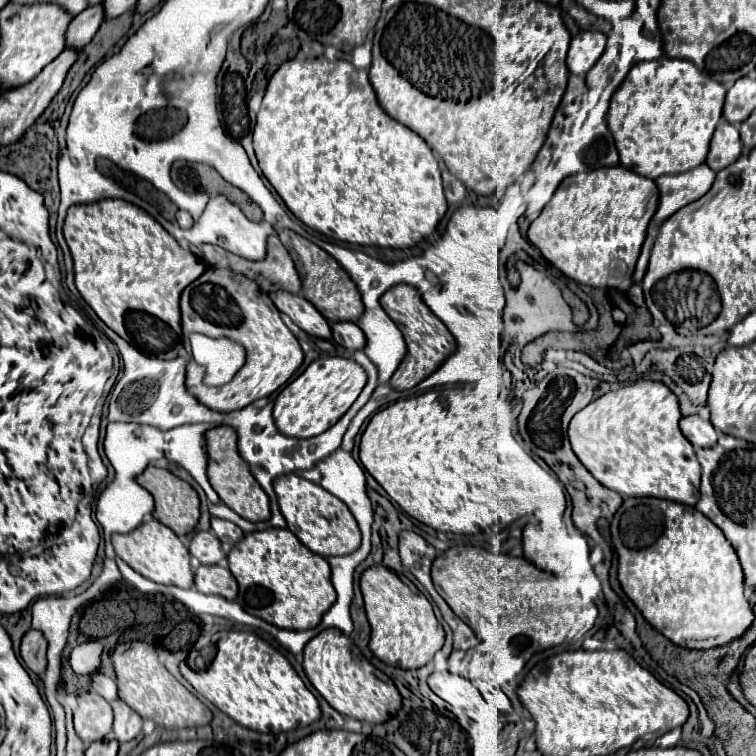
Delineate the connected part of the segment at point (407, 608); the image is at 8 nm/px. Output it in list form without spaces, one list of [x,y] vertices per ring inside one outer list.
[[[371,566],[361,574],[359,586],[371,624],[369,648],[381,662],[399,668],[421,668],[441,650],[445,642],[443,626],[437,622],[429,600],[411,580],[385,566]]]

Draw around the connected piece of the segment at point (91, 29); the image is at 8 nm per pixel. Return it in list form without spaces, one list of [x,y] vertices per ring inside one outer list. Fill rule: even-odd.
[[[101,4],[85,8],[69,24],[69,32],[65,34],[65,48],[73,48],[73,50],[81,52],[93,40],[93,36],[99,30],[101,22],[103,22],[103,8],[101,8]]]

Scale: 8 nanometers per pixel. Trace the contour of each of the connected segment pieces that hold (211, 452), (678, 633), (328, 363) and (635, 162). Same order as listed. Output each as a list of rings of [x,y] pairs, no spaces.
[[[217,426],[205,432],[205,442],[207,442],[207,474],[213,490],[219,494],[223,504],[227,504],[231,510],[235,510],[241,518],[249,522],[263,522],[269,518],[269,498],[257,484],[257,480],[251,476],[249,466],[245,460],[239,456],[237,450],[237,434],[231,426]]]
[[[625,498],[623,504],[619,506],[619,510],[615,512],[613,520],[611,520],[611,542],[613,542],[613,548],[619,556],[619,582],[621,582],[621,588],[623,592],[633,600],[633,604],[641,610],[643,618],[655,628],[659,630],[665,638],[669,638],[673,644],[677,646],[683,646],[683,648],[697,648],[697,650],[707,650],[707,648],[713,648],[713,646],[721,646],[721,644],[727,644],[731,642],[733,638],[741,636],[753,622],[753,610],[747,602],[747,598],[743,596],[743,570],[739,566],[739,558],[733,550],[733,546],[723,538],[721,530],[709,520],[705,518],[701,512],[697,512],[695,508],[689,508],[689,506],[683,506],[683,504],[675,504],[671,500],[657,500],[657,498]]]
[[[329,356],[325,360],[317,358],[301,376],[279,392],[273,404],[273,420],[277,430],[291,438],[311,438],[325,432],[349,410],[361,394],[365,382],[367,374],[355,360],[341,356]]]
[[[667,56],[651,62],[637,62],[629,70],[621,86],[615,90],[607,110],[607,126],[615,138],[621,166],[655,180],[663,174],[679,174],[703,164],[709,152],[709,142],[715,132],[715,126],[721,120],[723,102],[725,88],[719,82],[713,82],[713,78],[701,74],[693,66],[693,62]]]

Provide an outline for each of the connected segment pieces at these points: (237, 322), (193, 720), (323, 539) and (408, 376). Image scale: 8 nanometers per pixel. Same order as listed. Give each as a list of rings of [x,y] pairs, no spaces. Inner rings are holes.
[[[209,268],[195,282],[191,282],[181,296],[181,314],[183,314],[183,336],[191,332],[201,332],[213,338],[233,338],[247,348],[247,364],[239,370],[233,382],[207,388],[201,384],[205,372],[197,364],[189,364],[185,386],[189,394],[193,394],[201,404],[217,412],[233,412],[237,408],[245,408],[257,398],[265,398],[281,388],[293,372],[303,362],[303,350],[299,340],[281,320],[281,312],[273,304],[273,300],[257,286],[257,282],[237,274],[233,270]]]
[[[137,640],[125,650],[117,648],[111,656],[119,684],[119,698],[125,700],[125,704],[129,704],[141,718],[149,718],[163,728],[193,728],[211,722],[211,710],[167,672],[157,658],[155,646]]]
[[[285,474],[279,476],[273,484],[273,490],[277,494],[279,510],[287,522],[287,528],[311,550],[319,556],[343,556],[349,552],[355,552],[361,544],[361,532],[357,528],[357,522],[353,514],[349,514],[349,508],[329,494],[327,490],[319,488],[317,484],[303,480],[297,474]]]
[[[409,284],[393,286],[383,294],[381,306],[397,324],[401,324],[407,342],[407,356],[391,376],[389,384],[397,390],[409,390],[419,382],[423,382],[427,376],[431,376],[455,352],[457,344],[453,334],[447,330],[447,326],[429,310],[429,306],[421,300],[421,294],[413,286]]]

